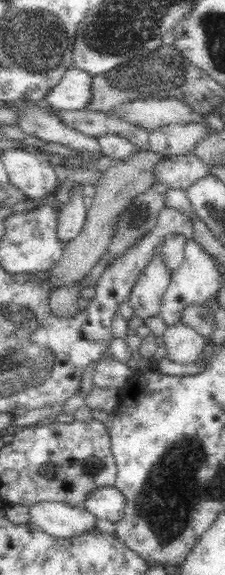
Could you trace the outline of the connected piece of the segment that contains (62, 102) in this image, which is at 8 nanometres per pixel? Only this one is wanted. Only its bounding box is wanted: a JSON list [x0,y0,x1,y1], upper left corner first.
[42,66,92,111]

